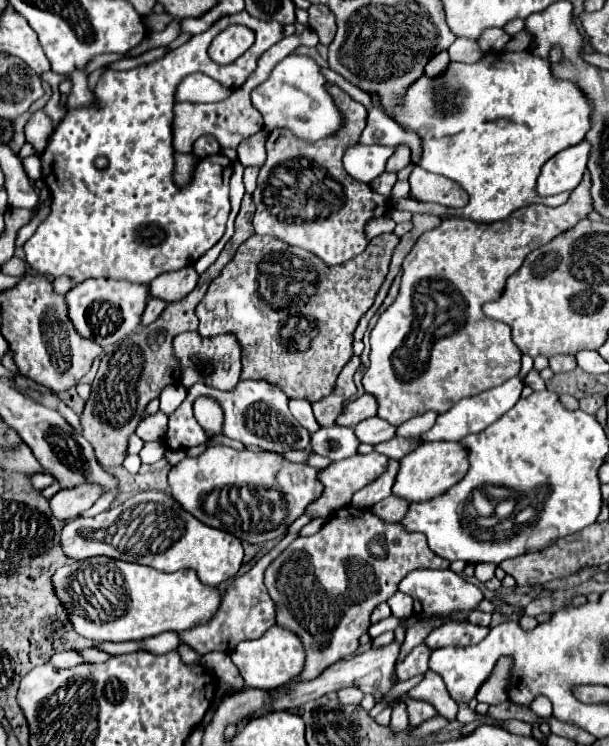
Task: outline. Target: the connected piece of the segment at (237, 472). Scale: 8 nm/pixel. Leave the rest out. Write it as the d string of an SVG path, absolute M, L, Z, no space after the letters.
M216 443L210 445L202 455L194 459L186 457L178 465L174 465L168 475L168 485L170 485L170 495L204 525L214 529L224 529L234 537L238 537L240 541L260 545L270 539L282 537L288 531L288 527L304 513L304 509L312 501L316 501L316 497L320 497L322 485L318 473L320 473L318 469L310 465L290 463L278 453L250 451L250 449L238 451L222 443Z

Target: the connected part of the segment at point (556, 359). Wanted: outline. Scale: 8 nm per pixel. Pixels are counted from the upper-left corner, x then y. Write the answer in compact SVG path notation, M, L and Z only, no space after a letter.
M558 354L549 359L549 366L554 373L564 373L575 369L577 362L573 355Z

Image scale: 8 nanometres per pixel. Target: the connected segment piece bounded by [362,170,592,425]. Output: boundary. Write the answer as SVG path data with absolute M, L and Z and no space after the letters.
M590 173L570 193L570 199L560 207L528 205L514 211L508 219L496 223L474 223L468 219L446 219L436 229L424 233L402 263L402 285L396 301L380 315L370 333L370 367L364 373L362 385L368 395L378 401L378 417L392 425L422 415L426 411L444 413L460 399L488 391L520 373L520 349L510 337L506 323L484 315L482 305L502 297L506 279L516 273L526 255L556 235L572 229L580 219L592 211Z

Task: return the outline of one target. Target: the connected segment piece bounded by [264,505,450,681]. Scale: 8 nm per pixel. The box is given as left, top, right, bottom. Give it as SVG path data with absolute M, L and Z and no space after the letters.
M342 507L330 517L330 521L310 537L298 537L292 541L266 569L264 583L276 605L276 623L300 635L306 649L306 667L294 681L314 679L332 663L354 655L358 639L370 627L370 615L376 605L388 601L396 591L398 583L412 569L448 569L448 561L436 557L428 549L426 537L420 533L406 533L398 523L386 525L370 509Z

